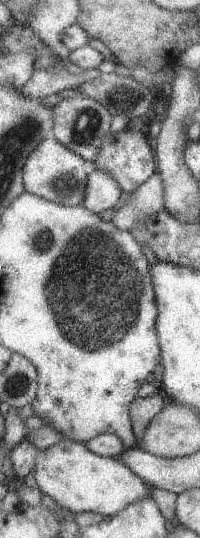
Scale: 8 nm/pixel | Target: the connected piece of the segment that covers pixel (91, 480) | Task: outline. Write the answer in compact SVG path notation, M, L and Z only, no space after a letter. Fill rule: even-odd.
M65 439L40 451L33 472L42 492L73 513L92 512L112 518L127 505L148 497L151 488L124 462L88 449L86 443Z

